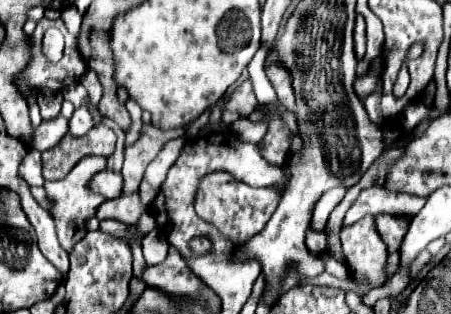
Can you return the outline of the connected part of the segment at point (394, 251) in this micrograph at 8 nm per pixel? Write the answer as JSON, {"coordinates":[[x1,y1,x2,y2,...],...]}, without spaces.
{"coordinates":[[377,215,377,231,381,231,381,239,385,239,385,245,389,247,389,263,385,267,387,279,397,273,401,257,401,241,409,229,409,221,397,217,397,215]]}

